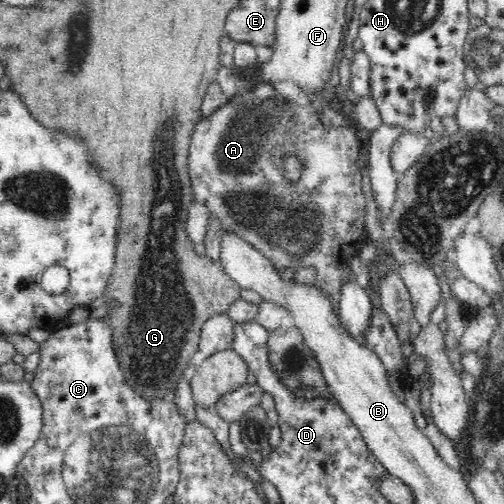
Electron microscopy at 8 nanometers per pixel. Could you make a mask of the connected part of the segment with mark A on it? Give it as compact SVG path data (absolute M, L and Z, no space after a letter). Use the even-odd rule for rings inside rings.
M254 88L250 90L244 89L237 96L232 96L230 100L225 100L222 106L218 110L214 110L208 117L202 117L193 130L187 161L189 162L189 177L193 186L194 200L204 205L211 213L220 218L226 230L236 233L255 249L258 249L277 269L292 268L295 272L305 266L314 267L317 282L315 288L326 292L328 297L332 299L334 311L338 311L342 286L346 286L346 282L350 281L351 277L350 273L346 272L344 268L347 266L348 261L356 257L360 249L370 241L364 229L366 202L364 201L364 193L362 193L362 175L360 175L360 170L356 166L358 156L361 155L361 136L357 127L350 127L349 125L342 125L339 128L334 126L326 128L320 117L318 117L318 112L311 104L300 106L281 95L259 100L254 96ZM292 154L301 158L300 161L302 161L302 178L298 178L298 182L290 182L283 175L284 156Z

